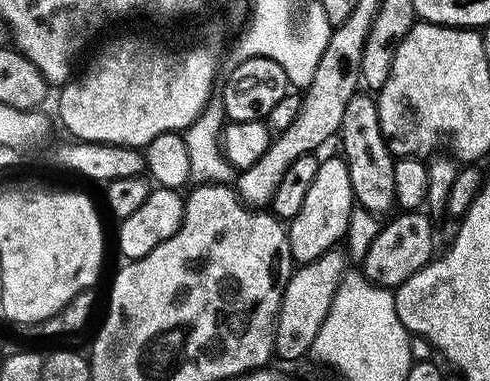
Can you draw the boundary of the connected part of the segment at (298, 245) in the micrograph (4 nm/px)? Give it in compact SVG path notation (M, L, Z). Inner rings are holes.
M336 154L328 160L320 159L317 178L313 178L313 187L309 189L305 203L286 225L292 261L304 265L321 258L321 254L332 251L344 239L350 214L356 207L353 186L350 185L350 174L344 157Z

